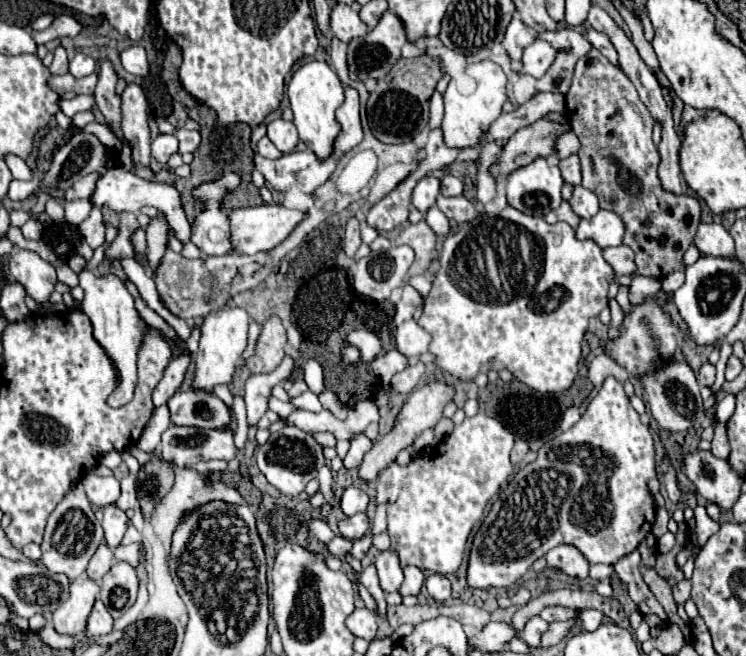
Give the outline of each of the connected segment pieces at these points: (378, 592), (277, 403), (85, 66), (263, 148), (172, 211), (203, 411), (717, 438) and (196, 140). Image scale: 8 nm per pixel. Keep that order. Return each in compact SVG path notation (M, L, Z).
M374 563L366 565L360 573L360 583L374 595L376 603L378 603L378 613L384 617L384 611L386 611L386 599L384 599L384 591L380 589L380 583L378 583L378 575L376 575L376 567Z
M270 397L268 399L268 409L278 413L278 417L284 417L284 415L290 415L296 407L292 407L292 403L284 403L284 401L276 399L276 397Z
M76 53L74 59L70 61L70 73L74 77L86 77L86 75L90 75L94 71L96 71L96 61L90 55Z
M262 137L262 139L258 141L258 153L260 153L262 157L268 157L268 159L280 159L280 157L282 157L282 153L274 147L274 143L272 143L268 137Z
M108 169L98 179L96 191L94 191L94 195L90 199L92 199L94 205L110 207L110 209L114 209L118 213L122 213L122 211L138 213L144 205L152 205L160 213L164 213L164 217L168 219L168 225L176 231L176 235L178 235L178 239L182 243L190 241L190 223L188 223L184 207L182 207L182 197L180 197L180 193L178 193L178 189L174 185L158 183L158 181L144 181L144 179L136 177L132 171L124 171L124 169Z
M178 391L168 401L172 423L200 429L218 429L236 433L236 419L230 407L210 391Z
M718 423L714 427L714 439L712 439L712 453L718 459L726 459L730 455L730 447L728 447L728 437L726 437L726 427L722 423Z
M178 129L176 137L180 141L180 153L194 153L200 147L200 133L198 131L190 131L190 129Z

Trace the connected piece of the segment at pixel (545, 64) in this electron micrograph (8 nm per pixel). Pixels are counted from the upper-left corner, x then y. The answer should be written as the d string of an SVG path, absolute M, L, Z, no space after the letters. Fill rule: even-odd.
M536 39L532 45L528 45L524 49L518 73L540 79L544 75L544 71L552 65L554 57L556 57L556 51L552 51L552 47L548 47L548 43L544 43L542 39Z

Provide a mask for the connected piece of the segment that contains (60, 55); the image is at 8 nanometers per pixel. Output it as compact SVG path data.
M58 47L54 51L54 61L50 65L50 73L52 75L64 75L64 73L68 73L68 55L66 55L64 47Z

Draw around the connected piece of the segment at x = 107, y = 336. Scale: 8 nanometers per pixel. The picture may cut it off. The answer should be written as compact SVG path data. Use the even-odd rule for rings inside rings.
M82 270L78 276L79 285L84 289L82 311L90 317L92 327L94 327L94 339L100 343L104 353L110 357L110 361L116 369L116 377L118 377L118 385L108 395L106 403L110 407L122 407L134 397L134 387L138 381L138 373L136 373L138 349L142 347L142 341L148 333L148 325L142 319L142 315L138 313L138 309L134 305L134 297L128 293L126 285L122 285L122 281L118 277L114 277L114 275L102 277L102 275L96 275L88 270Z

